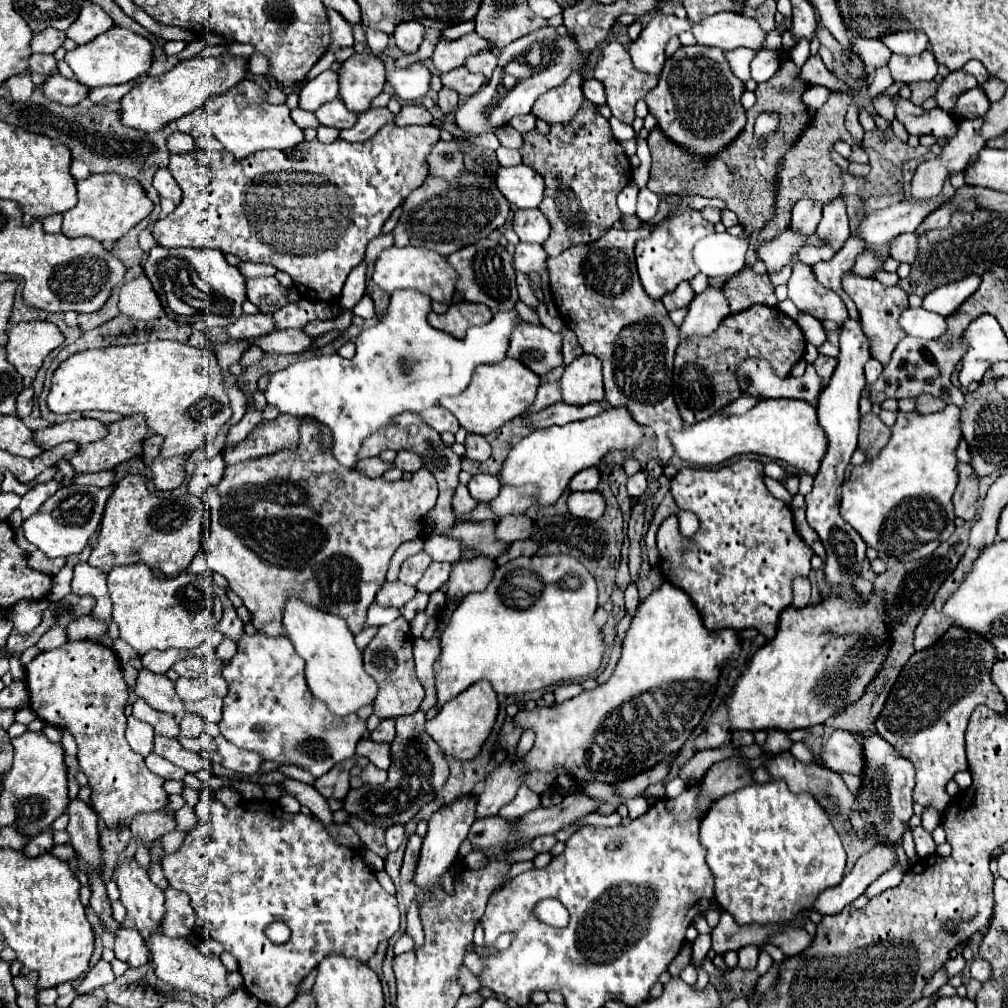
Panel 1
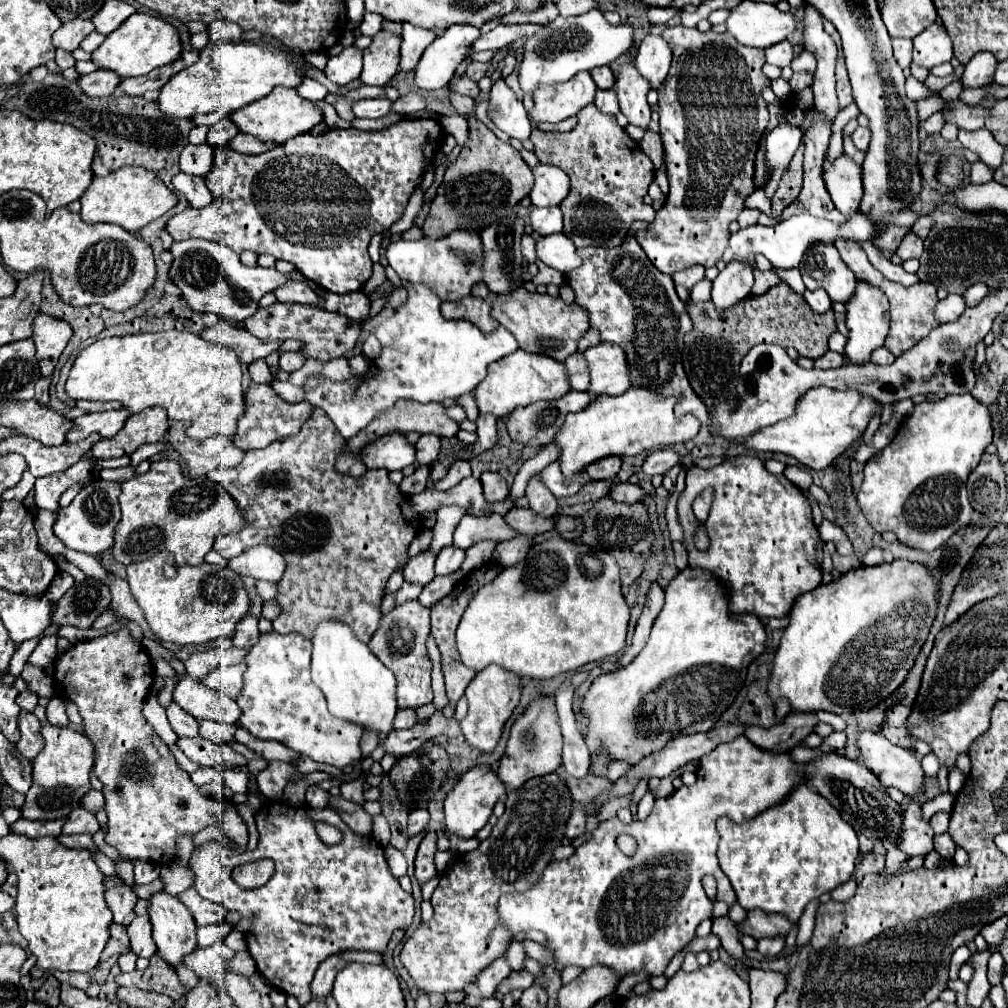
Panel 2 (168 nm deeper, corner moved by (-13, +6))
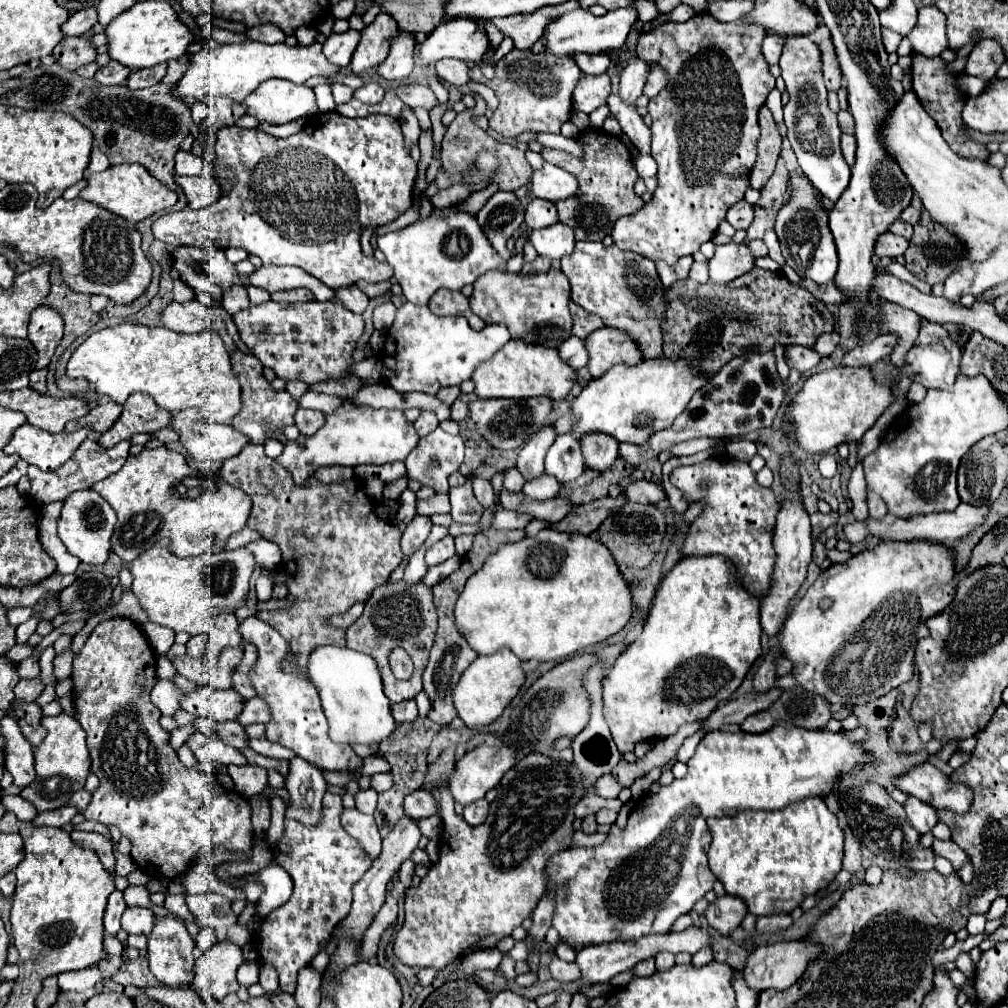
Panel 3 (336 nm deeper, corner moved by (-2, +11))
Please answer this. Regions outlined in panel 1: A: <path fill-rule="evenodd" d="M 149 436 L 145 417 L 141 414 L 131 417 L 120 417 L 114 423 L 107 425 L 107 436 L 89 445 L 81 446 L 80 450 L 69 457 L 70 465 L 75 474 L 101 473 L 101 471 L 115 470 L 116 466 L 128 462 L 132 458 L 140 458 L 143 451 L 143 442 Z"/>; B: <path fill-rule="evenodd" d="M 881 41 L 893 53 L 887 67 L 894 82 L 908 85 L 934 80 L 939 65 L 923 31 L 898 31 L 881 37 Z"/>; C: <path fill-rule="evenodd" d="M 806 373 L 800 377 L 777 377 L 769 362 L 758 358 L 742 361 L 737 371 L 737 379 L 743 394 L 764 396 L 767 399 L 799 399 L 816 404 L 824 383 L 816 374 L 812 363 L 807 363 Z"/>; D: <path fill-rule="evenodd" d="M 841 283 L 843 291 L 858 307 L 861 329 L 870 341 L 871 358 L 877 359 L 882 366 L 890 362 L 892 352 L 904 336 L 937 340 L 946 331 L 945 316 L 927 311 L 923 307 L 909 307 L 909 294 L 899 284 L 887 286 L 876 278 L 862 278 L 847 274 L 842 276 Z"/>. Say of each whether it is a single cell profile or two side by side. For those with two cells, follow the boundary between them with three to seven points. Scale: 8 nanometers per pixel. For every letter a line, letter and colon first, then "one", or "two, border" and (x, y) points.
A: one
B: two, border (929, 49), (927, 48), (921, 53), (911, 56), (893, 54)
C: one
D: two, border (909, 307), (897, 317), (896, 321), (905, 335)

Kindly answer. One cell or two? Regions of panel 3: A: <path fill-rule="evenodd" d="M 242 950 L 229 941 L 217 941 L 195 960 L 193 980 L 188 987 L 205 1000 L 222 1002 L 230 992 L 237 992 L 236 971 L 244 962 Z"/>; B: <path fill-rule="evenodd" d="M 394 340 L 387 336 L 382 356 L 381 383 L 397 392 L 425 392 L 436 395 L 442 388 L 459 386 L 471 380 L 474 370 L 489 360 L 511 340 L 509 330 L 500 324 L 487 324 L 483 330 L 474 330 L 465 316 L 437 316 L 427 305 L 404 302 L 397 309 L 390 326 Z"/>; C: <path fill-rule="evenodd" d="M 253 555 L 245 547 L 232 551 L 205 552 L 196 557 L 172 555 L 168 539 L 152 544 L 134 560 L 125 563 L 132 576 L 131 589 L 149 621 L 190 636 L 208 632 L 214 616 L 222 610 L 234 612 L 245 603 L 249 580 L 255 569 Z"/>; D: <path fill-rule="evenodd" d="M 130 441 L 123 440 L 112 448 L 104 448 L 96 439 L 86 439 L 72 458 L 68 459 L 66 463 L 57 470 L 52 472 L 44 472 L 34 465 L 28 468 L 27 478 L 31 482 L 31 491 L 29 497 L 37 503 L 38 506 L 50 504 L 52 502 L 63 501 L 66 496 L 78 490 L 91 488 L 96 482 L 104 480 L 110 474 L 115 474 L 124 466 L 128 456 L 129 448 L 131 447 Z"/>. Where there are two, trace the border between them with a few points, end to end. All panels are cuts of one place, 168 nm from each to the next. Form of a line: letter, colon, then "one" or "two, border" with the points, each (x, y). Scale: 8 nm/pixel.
A: one
B: one
C: one
D: one

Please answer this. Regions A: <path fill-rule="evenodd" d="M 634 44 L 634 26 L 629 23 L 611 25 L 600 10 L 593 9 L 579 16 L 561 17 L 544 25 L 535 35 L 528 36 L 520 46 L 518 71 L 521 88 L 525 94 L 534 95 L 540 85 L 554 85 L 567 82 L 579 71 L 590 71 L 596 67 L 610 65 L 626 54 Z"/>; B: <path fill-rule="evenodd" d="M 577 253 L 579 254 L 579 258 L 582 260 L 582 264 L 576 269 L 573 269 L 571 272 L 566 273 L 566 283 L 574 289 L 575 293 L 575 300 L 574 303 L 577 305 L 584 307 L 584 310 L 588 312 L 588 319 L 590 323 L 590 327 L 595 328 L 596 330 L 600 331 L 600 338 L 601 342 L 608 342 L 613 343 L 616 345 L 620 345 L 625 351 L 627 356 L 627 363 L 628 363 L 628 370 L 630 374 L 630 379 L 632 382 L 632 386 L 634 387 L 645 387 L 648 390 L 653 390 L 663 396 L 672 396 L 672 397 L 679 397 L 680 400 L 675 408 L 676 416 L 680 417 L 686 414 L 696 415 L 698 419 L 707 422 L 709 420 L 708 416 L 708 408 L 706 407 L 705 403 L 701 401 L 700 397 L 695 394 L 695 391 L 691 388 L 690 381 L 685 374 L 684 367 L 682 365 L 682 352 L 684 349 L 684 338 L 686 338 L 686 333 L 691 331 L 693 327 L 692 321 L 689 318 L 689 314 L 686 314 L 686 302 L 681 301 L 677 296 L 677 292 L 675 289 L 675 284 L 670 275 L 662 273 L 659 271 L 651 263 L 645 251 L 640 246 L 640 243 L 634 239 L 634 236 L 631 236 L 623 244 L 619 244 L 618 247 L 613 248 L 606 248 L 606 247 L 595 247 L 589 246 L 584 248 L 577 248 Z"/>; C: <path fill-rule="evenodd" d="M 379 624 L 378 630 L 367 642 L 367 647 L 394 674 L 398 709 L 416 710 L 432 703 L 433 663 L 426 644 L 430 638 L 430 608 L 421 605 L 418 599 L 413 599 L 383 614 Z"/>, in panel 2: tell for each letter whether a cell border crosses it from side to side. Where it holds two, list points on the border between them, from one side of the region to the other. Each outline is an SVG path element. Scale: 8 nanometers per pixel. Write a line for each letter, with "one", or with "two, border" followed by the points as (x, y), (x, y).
A: one
B: one
C: one

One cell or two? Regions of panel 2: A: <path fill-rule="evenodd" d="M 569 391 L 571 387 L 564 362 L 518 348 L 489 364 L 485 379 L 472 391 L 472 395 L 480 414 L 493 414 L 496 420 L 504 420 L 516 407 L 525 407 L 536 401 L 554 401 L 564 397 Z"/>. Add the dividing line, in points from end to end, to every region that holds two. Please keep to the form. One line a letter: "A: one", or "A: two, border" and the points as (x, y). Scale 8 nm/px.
A: one

